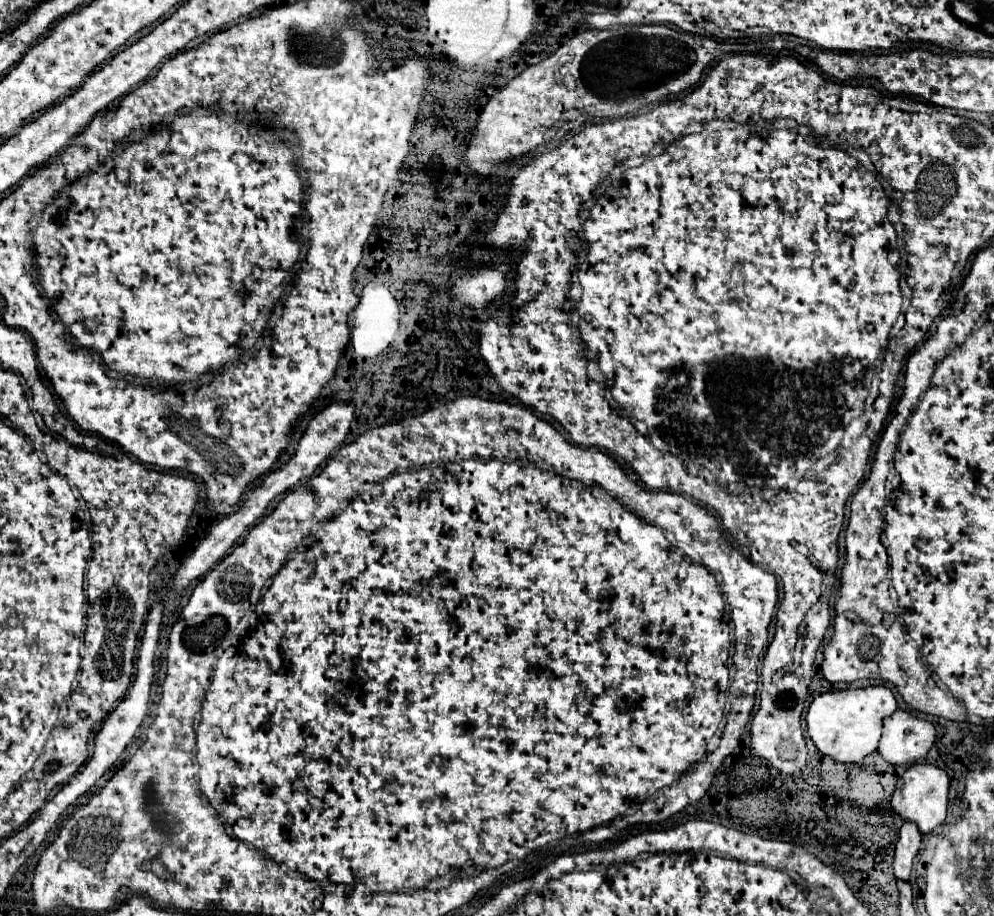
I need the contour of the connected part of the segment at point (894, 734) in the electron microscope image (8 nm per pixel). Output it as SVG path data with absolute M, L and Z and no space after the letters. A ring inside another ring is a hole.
M898 709L884 721L884 733L878 753L890 765L926 763L926 755L934 745L936 729L932 723L916 719L912 713Z

